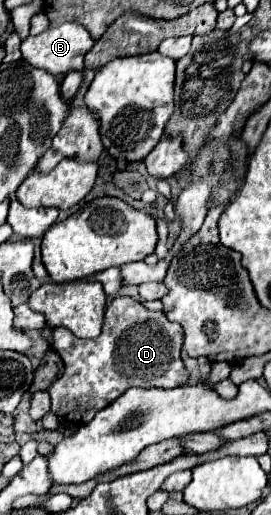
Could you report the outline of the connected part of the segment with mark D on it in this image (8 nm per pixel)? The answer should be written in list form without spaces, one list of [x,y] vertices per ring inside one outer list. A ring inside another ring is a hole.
[[[116,297],[106,313],[104,313],[104,325],[102,333],[96,339],[80,339],[72,335],[66,327],[58,327],[52,331],[52,347],[60,353],[64,361],[64,373],[62,377],[48,389],[52,397],[52,411],[58,413],[60,421],[72,421],[76,425],[88,423],[98,411],[108,407],[122,391],[130,387],[178,387],[184,385],[188,379],[188,371],[180,359],[184,333],[178,323],[172,323],[166,319],[164,313],[156,313],[146,309],[142,303],[134,301],[132,297]]]

